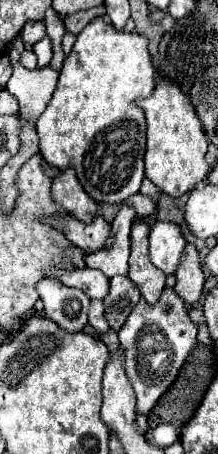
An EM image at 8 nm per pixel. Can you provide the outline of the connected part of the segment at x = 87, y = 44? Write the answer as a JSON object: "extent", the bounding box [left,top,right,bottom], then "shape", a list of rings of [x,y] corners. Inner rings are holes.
{"extent":[36,17,156,203],"shape":[[[96,17],[78,35],[70,55],[64,61],[56,91],[36,123],[40,137],[40,153],[44,161],[58,167],[74,167],[76,175],[96,203],[122,203],[138,193],[144,179],[144,151],[146,151],[146,119],[136,105],[138,97],[152,95],[156,85],[156,69],[148,53],[148,39],[140,33],[114,31],[114,27]]]}

